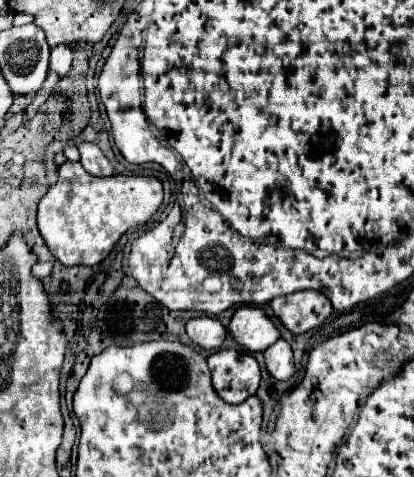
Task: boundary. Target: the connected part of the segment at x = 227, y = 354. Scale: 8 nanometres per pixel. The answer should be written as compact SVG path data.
M234 348L226 350L216 350L208 356L208 366L212 370L212 384L216 392L230 404L240 404L248 396L256 394L258 384L260 384L260 364L250 352L238 352Z

